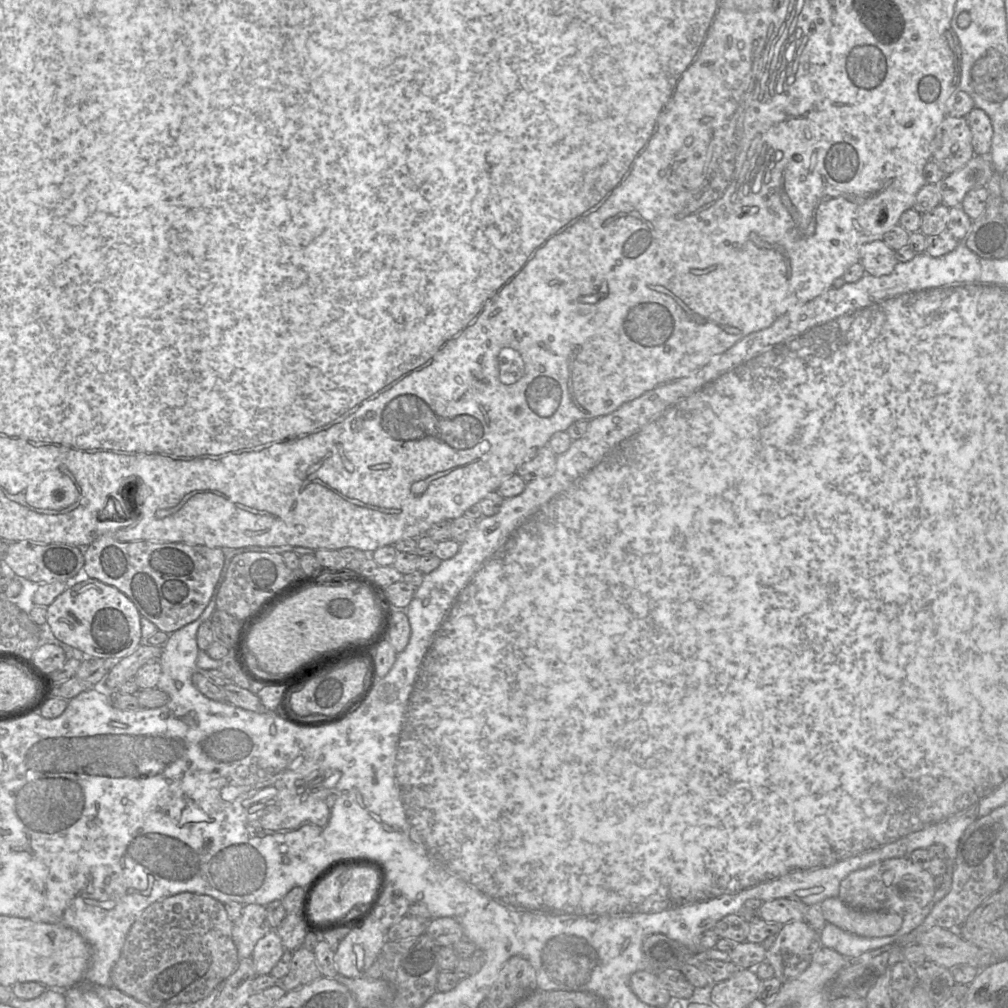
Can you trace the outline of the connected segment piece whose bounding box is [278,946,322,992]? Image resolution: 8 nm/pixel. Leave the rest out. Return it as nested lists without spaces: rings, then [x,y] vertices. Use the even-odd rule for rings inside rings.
[[[299,947],[292,952],[288,974],[278,981],[286,992],[295,990],[322,977],[313,951]]]

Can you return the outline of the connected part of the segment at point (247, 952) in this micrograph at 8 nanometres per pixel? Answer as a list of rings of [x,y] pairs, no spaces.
[[[243,905],[241,916],[233,921],[232,929],[232,939],[240,960],[250,958],[256,943],[270,930],[265,906]]]

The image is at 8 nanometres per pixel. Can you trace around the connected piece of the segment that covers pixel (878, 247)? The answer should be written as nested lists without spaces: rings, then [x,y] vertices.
[[[882,240],[870,241],[861,249],[859,261],[865,275],[883,276],[891,273],[898,263],[895,250],[888,247]]]

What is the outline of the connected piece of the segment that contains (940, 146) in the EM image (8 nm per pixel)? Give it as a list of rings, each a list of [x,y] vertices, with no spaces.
[[[946,117],[936,130],[932,143],[933,160],[949,175],[975,156],[972,133],[965,117]]]

